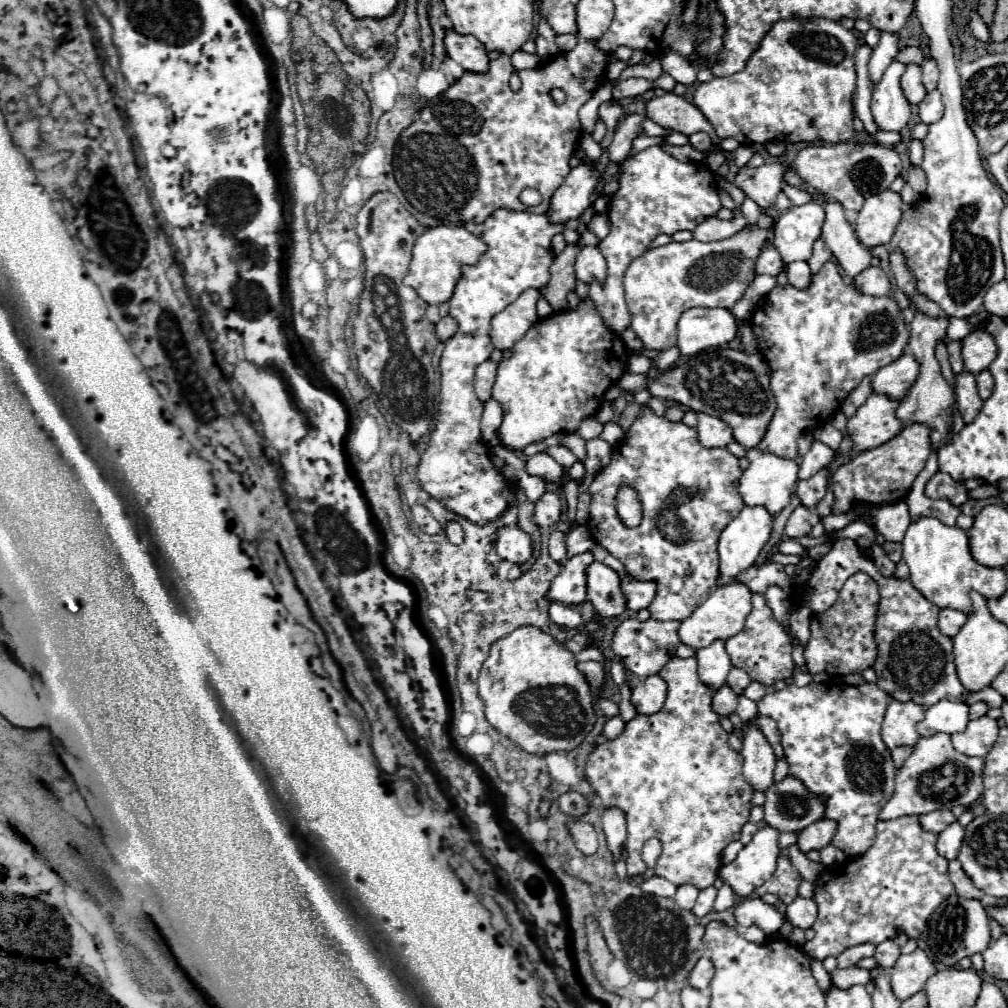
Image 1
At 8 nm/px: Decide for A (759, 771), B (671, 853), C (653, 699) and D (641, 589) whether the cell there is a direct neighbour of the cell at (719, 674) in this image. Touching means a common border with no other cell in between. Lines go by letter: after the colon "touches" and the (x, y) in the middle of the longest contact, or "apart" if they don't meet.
A: apart
B: touches (699, 677)
C: apart
D: apart

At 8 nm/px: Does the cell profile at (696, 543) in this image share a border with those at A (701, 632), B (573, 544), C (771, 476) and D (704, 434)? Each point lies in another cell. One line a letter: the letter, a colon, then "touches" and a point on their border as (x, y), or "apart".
A: touches (699, 603)
B: touches (590, 534)
C: touches (737, 489)
D: touches (702, 444)

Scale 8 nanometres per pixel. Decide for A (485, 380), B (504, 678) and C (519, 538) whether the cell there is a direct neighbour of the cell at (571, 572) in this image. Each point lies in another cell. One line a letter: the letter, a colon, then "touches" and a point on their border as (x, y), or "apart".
A: apart
B: apart
C: apart

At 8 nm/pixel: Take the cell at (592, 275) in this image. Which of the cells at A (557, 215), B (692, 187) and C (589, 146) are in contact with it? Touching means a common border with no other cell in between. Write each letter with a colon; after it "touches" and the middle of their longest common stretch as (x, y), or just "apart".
A: apart
B: touches (606, 268)
C: apart

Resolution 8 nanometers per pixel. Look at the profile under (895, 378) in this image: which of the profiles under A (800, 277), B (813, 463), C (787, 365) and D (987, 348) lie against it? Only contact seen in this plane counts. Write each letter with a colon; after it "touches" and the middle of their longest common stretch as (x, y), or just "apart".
A: apart
B: apart
C: touches (889, 363)
D: apart

